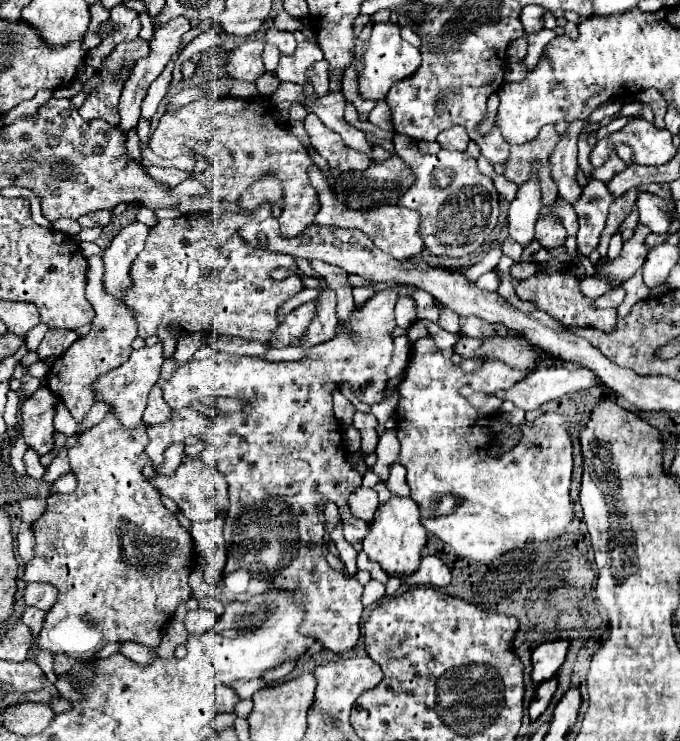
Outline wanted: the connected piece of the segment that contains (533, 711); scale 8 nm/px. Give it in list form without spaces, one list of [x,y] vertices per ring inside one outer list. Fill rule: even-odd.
[[[550,678],[550,680],[538,684],[538,690],[536,690],[536,694],[534,694],[532,702],[530,702],[530,708],[528,708],[532,722],[548,708],[548,704],[550,704],[554,692],[556,692],[556,686],[558,686],[558,680],[556,678]]]

